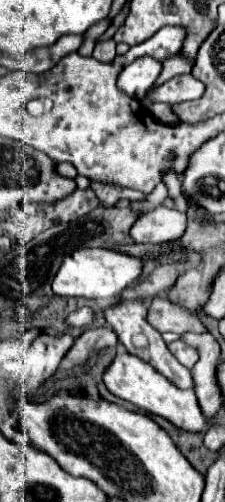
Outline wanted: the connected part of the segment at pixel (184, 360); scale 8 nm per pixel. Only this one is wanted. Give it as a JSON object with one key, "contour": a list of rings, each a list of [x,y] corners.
{"contour":[[[172,342],[172,344],[168,344],[168,348],[170,348],[170,352],[180,360],[180,364],[184,364],[186,368],[192,368],[192,366],[196,364],[196,360],[198,360],[196,350],[190,348],[190,346],[184,344],[184,342]]]}

